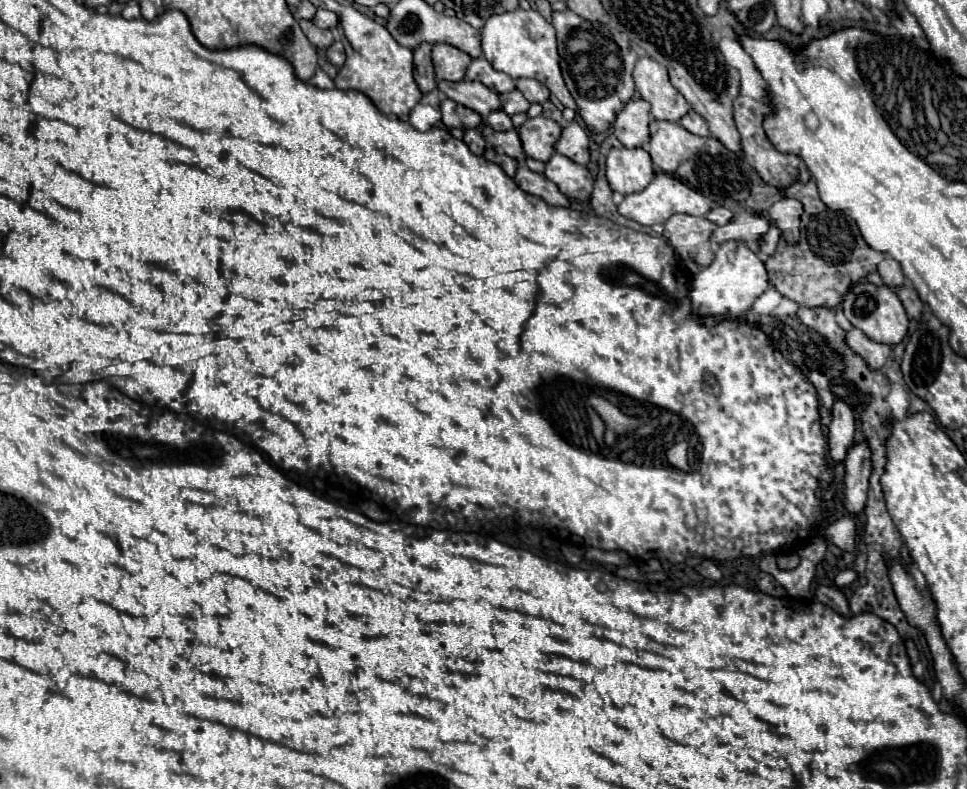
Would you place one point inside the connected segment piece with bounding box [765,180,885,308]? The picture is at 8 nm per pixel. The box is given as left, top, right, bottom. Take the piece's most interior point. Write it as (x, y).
(831, 256)

